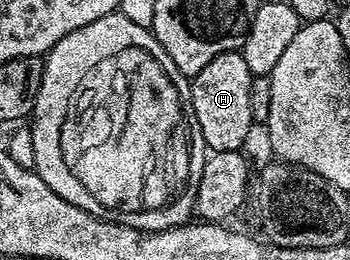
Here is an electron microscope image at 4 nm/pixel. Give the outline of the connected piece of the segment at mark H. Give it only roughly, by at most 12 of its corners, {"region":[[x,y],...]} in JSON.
{"region":[[242,51],[191,80],[211,152],[238,152],[253,123]]}

